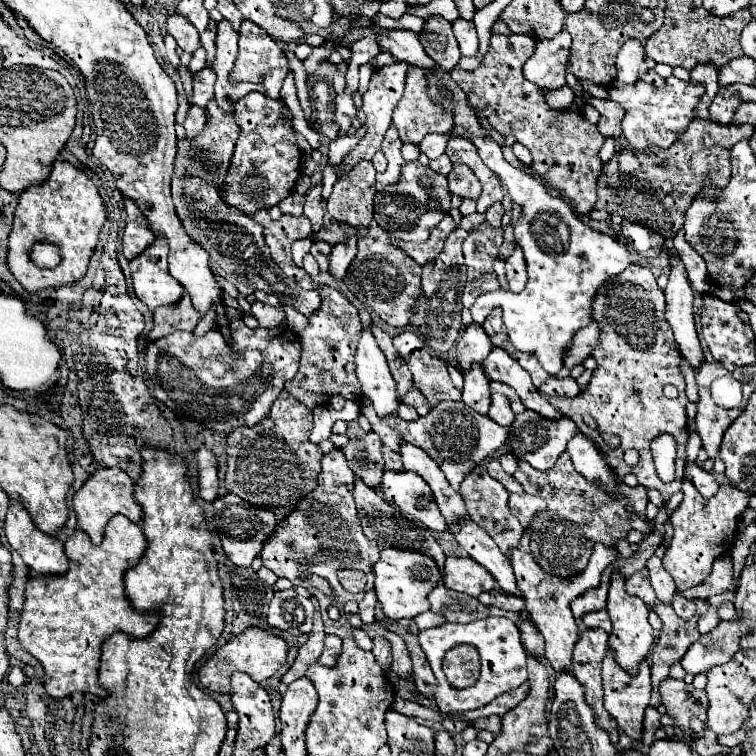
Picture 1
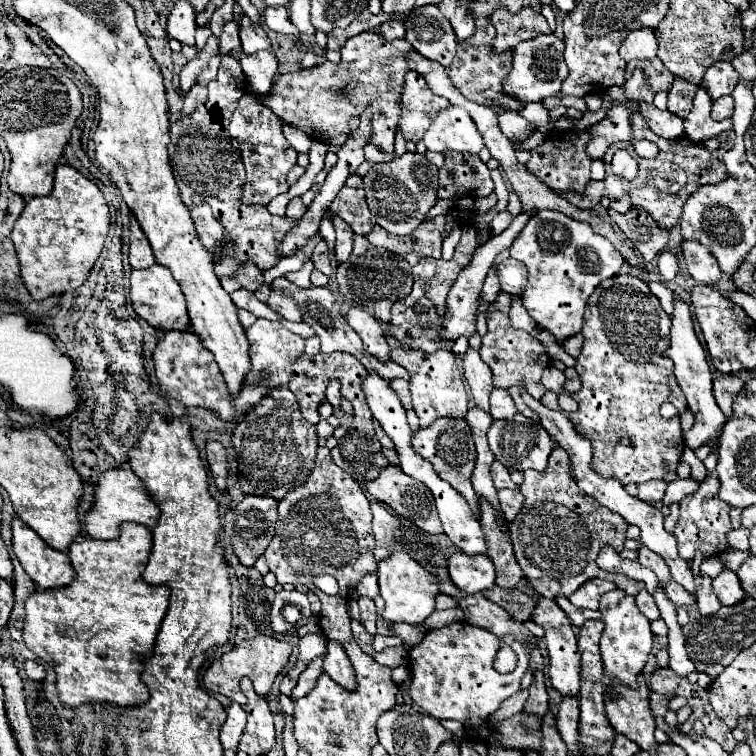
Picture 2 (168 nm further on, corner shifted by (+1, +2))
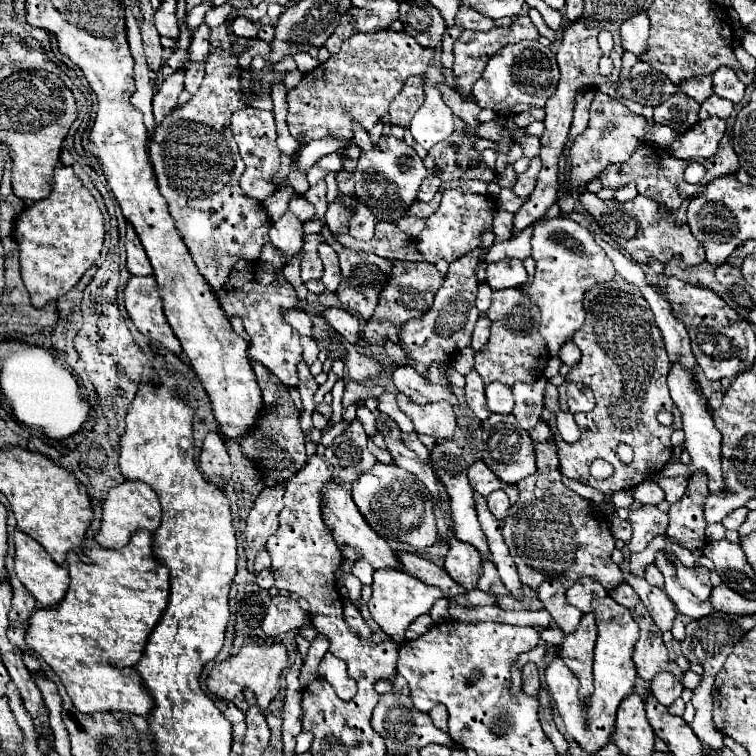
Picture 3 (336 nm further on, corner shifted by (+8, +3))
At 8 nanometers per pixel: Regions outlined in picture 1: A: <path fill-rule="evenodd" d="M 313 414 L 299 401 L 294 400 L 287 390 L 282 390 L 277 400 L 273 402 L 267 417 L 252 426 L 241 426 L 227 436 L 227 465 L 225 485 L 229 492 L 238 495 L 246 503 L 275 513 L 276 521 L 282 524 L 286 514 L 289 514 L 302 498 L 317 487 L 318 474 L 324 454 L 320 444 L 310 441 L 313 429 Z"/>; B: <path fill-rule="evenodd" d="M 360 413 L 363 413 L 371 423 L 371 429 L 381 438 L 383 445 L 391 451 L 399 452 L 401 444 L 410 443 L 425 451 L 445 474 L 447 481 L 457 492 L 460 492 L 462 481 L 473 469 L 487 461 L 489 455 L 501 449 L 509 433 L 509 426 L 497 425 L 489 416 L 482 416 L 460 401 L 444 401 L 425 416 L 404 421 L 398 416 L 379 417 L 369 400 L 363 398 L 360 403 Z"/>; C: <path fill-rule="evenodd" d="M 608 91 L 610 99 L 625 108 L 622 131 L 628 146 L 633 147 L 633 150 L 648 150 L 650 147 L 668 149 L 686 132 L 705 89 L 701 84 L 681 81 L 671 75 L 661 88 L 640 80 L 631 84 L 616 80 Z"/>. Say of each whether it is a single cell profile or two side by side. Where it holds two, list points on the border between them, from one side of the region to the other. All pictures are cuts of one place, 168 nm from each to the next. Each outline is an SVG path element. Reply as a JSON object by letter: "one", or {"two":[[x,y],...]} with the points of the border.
{"A":"one","B":"one","C":"one"}

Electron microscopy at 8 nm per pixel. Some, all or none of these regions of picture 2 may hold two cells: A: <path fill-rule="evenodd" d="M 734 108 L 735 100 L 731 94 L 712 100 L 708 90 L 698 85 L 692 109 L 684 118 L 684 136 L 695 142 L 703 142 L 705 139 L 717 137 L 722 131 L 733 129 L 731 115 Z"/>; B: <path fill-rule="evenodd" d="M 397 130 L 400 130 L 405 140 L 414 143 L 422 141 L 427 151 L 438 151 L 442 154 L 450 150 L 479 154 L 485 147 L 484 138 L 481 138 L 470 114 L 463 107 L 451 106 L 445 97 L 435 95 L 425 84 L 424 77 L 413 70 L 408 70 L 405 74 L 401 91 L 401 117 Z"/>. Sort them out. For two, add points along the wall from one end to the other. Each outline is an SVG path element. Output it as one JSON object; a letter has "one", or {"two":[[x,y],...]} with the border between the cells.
{"A":{"two":[[713,100],[710,107],[710,115],[715,120],[721,120],[726,117],[730,118]]},"B":{"two":[[450,106],[446,106],[437,113],[425,130],[421,140]]}}

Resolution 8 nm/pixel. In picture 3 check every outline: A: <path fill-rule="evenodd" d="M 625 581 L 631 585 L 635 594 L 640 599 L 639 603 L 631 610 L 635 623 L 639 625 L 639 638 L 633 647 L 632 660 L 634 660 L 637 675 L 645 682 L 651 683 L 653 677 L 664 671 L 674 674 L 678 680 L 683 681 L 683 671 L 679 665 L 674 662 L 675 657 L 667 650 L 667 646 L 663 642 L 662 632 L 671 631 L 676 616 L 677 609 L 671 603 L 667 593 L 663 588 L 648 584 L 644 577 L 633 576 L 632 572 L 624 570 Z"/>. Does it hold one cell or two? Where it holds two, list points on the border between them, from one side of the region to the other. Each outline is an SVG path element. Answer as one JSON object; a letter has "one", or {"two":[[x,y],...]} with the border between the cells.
{"A":{"two":[[640,600],[654,623],[662,631]]}}

